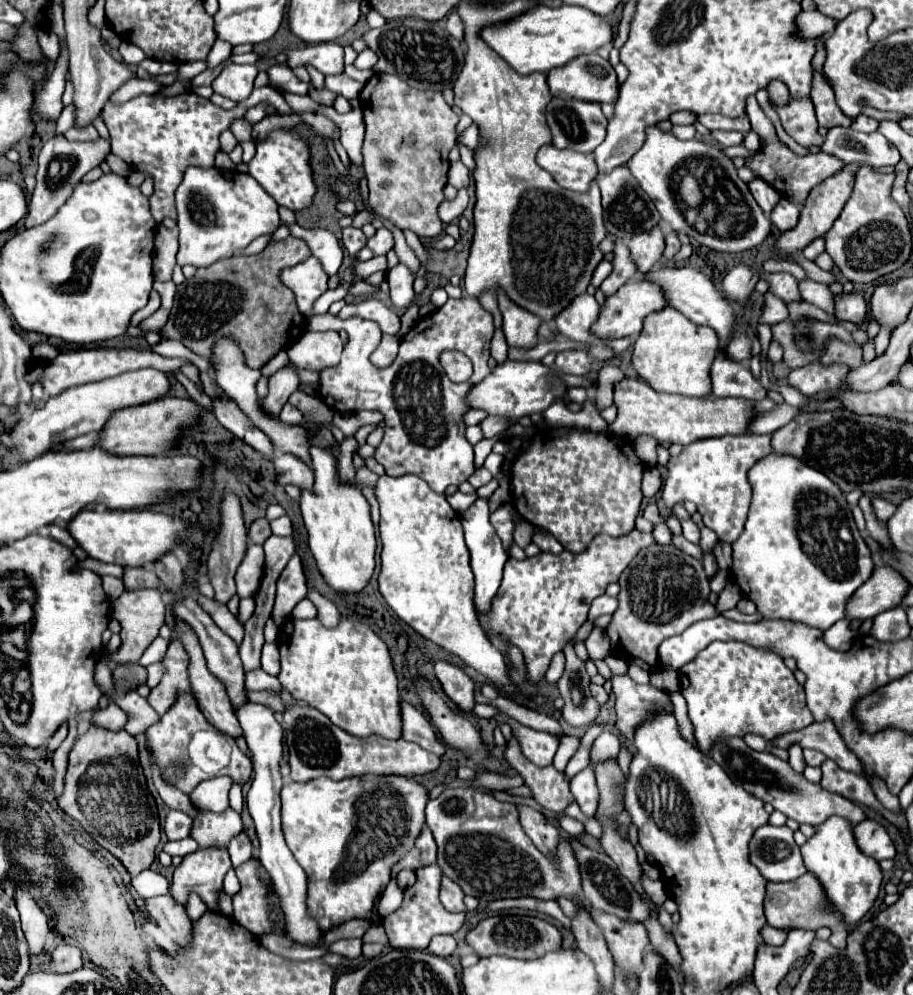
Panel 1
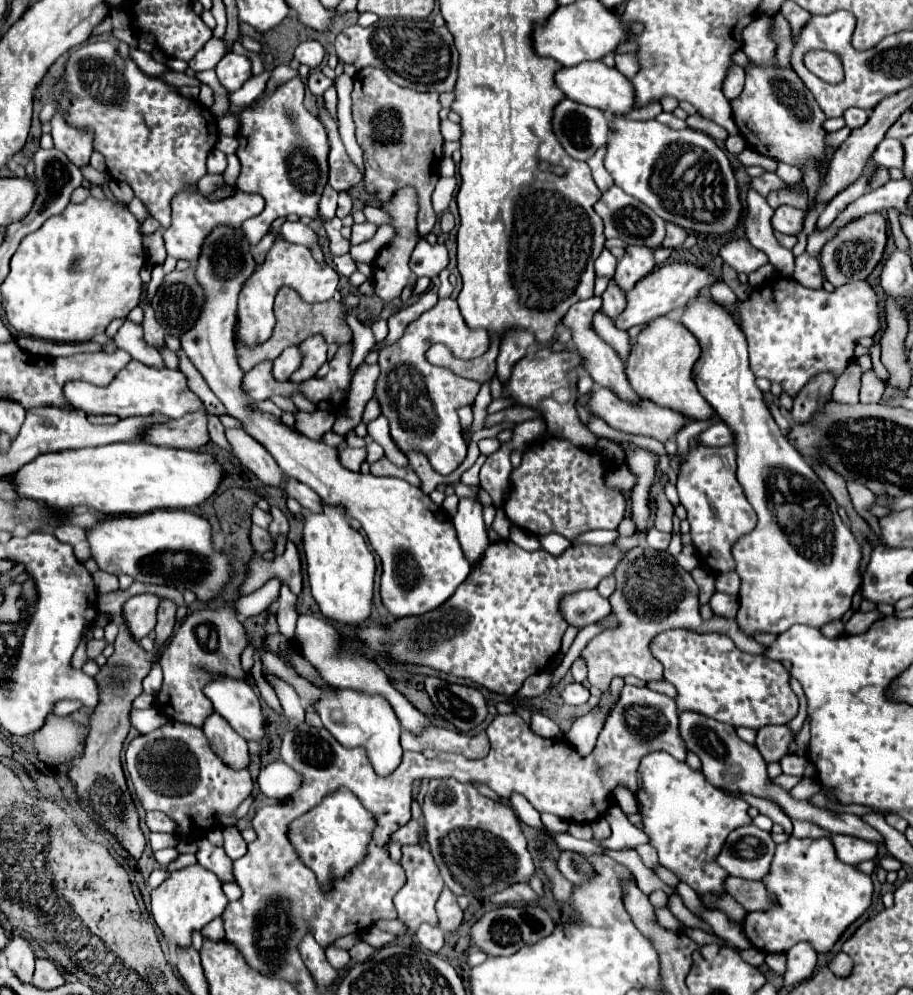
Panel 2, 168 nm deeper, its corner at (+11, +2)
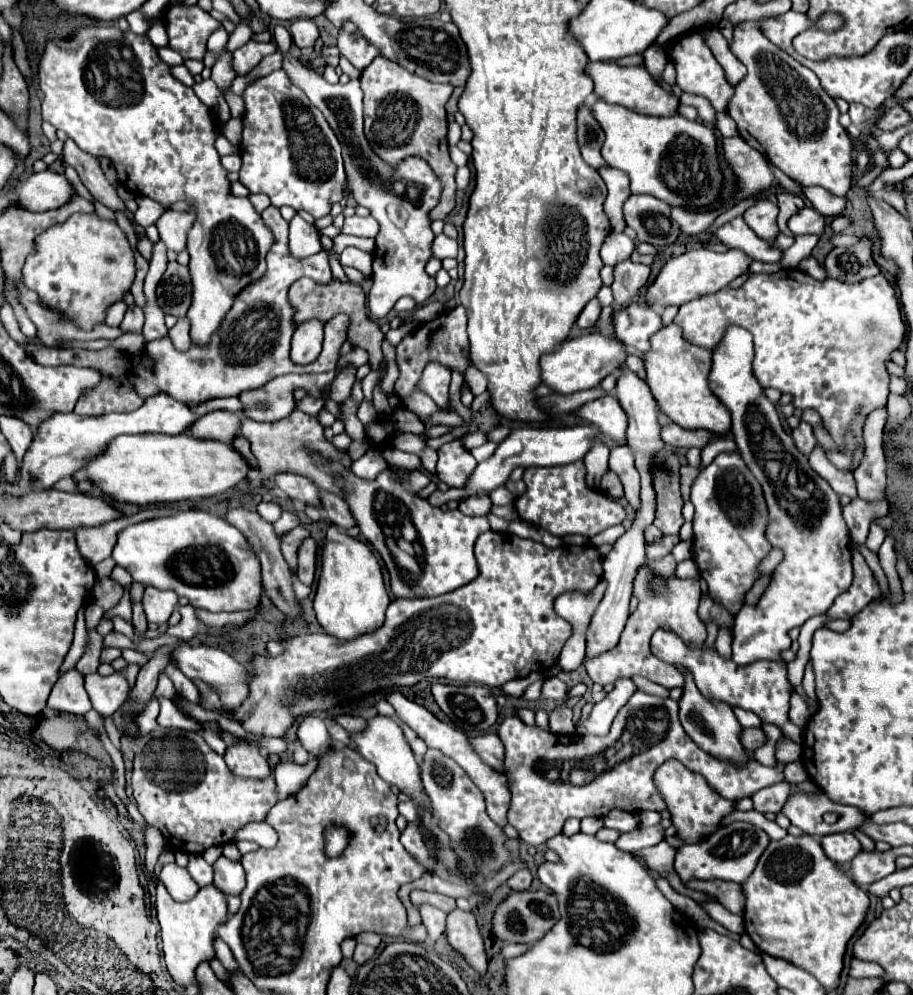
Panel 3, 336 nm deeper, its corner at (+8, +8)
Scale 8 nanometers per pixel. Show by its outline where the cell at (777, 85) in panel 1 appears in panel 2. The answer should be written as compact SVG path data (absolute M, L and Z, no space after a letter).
M759 15L755 17L755 23L743 29L743 51L757 65L771 63L775 59L775 43L769 37L769 27L771 17Z

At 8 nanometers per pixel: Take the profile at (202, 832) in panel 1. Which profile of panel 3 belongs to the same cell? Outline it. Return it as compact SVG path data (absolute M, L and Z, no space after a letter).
M224 855L218 857L214 863L214 885L218 885L218 889L222 889L226 895L240 895L246 885L240 861L232 861Z

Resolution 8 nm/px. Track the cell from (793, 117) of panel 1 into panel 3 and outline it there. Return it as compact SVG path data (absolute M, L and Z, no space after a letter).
M752 21L734 27L734 43L730 49L748 69L746 79L734 87L734 97L728 105L728 115L736 121L738 133L744 137L744 141L766 155L768 161L772 161L798 183L820 185L834 195L846 195L852 181L852 141L846 129L838 123L840 111L836 107L836 101L820 87L818 77L810 69L802 67L786 51L778 49Z

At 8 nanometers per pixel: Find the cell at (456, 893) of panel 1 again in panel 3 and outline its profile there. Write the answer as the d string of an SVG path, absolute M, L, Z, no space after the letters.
M452 909L446 919L446 937L450 945L460 951L466 961L480 973L486 973L486 953L484 953L484 941L476 927L476 919L470 911Z

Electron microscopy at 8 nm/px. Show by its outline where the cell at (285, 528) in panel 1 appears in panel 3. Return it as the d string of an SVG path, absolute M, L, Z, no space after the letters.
M262 501L262 503L258 503L258 515L260 515L264 521L274 523L274 521L278 521L278 517L282 515L282 509L280 509L280 505L278 505L276 501Z

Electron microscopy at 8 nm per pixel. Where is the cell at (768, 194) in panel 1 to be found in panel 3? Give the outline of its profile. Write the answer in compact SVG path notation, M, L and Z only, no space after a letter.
M760 197L750 209L746 209L744 221L760 239L764 239L770 245L776 245L778 237L776 215L778 215L778 205L766 197Z

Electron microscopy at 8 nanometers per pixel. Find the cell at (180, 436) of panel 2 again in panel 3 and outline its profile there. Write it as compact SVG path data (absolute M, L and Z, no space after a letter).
M210 411L198 417L190 425L190 435L198 439L214 439L214 441L232 441L240 427L240 415L232 411Z

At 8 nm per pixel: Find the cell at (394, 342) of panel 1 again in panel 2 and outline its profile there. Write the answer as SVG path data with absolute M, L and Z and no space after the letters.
M359 365L357 373L353 375L351 381L351 391L347 397L347 411L343 415L337 415L337 421L333 425L333 431L337 435L347 435L347 431L355 429L357 423L363 417L365 403L373 397L375 393L375 381L379 377L379 365Z

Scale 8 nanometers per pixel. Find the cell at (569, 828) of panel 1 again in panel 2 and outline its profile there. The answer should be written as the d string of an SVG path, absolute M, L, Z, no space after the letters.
M571 823L569 833L579 839L591 839L591 827L587 823Z

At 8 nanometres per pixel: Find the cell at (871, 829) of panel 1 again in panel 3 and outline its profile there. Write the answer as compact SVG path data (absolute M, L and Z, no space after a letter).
M850 831L826 835L826 837L820 839L820 843L822 843L826 855L828 855L830 859L834 859L836 863L840 863L840 865L850 863L850 861L862 851L860 841L858 841Z

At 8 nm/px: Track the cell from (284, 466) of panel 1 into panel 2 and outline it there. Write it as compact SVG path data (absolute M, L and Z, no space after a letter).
M295 479L285 481L285 493L291 495L293 499L297 499L303 505L303 509L307 509L309 513L319 513L323 509L321 497L311 487L307 487Z

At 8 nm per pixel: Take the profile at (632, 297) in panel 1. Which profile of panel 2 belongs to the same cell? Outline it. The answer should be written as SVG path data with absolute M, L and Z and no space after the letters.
M665 263L655 267L647 277L643 277L629 293L627 293L627 309L615 319L615 327L619 329L631 329L635 325L649 323L661 315L667 315L669 311L677 307L685 307L691 303L699 293L707 293L711 285L715 285L719 277L703 267L691 265L691 263Z

